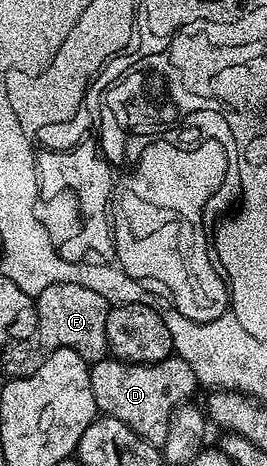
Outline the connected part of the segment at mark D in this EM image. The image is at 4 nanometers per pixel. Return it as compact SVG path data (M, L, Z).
M108 357L90 364L89 370L96 408L106 418L129 425L133 433L157 448L162 448L169 434L174 411L186 404L197 388L190 359L172 357L159 363L125 363L122 359Z

